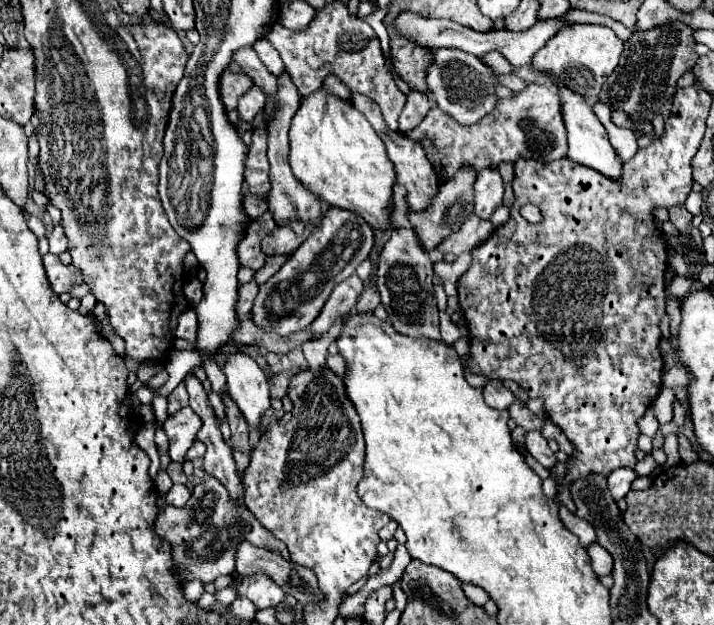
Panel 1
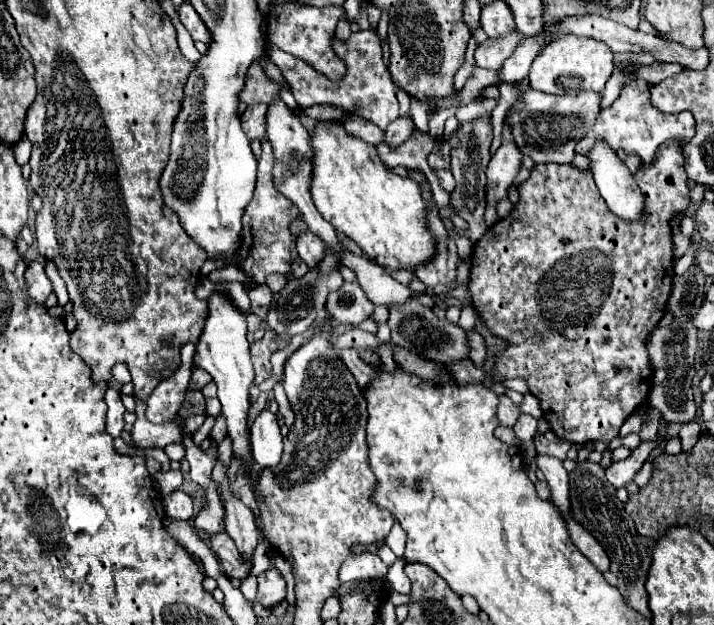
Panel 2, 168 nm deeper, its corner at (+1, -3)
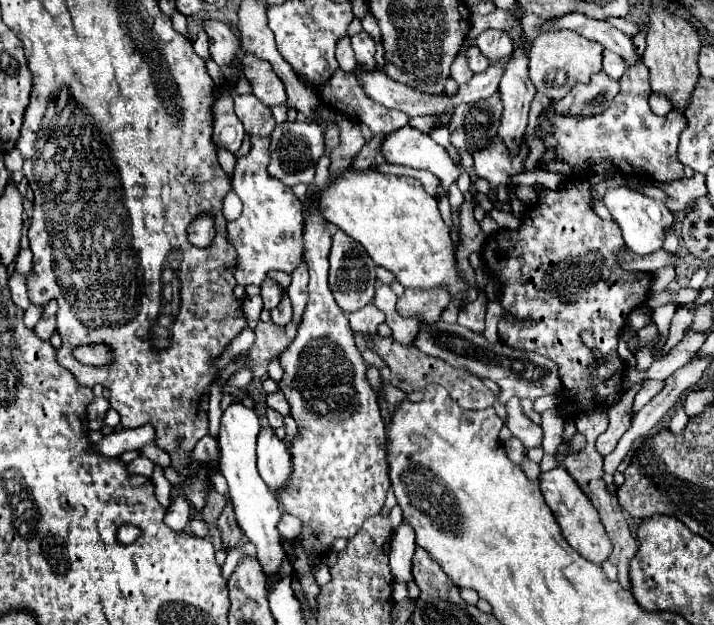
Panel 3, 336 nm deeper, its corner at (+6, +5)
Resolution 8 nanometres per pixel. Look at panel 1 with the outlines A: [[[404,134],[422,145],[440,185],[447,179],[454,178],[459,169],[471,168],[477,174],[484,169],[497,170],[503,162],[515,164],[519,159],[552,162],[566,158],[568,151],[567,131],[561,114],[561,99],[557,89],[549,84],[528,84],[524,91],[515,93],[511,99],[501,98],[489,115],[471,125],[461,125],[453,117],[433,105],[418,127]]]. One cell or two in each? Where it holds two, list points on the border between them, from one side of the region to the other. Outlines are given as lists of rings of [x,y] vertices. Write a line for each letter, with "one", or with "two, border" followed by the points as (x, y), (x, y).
A: one

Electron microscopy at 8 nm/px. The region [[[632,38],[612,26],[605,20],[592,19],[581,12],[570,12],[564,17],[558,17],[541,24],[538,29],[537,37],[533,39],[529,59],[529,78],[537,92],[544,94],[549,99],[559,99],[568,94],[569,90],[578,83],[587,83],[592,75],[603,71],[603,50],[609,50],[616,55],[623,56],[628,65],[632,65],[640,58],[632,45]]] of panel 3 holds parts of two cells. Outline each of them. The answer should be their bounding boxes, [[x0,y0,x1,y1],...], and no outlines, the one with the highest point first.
[[537,12,640,65],[527,30,603,99]]

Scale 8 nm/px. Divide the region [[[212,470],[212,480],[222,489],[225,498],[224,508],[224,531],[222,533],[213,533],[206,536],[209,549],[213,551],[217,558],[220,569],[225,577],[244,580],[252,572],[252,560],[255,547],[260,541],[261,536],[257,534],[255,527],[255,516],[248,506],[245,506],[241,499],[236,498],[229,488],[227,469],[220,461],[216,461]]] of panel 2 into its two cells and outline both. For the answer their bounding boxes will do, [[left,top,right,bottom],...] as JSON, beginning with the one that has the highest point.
[[212,461,261,563],[206,532,252,581]]

